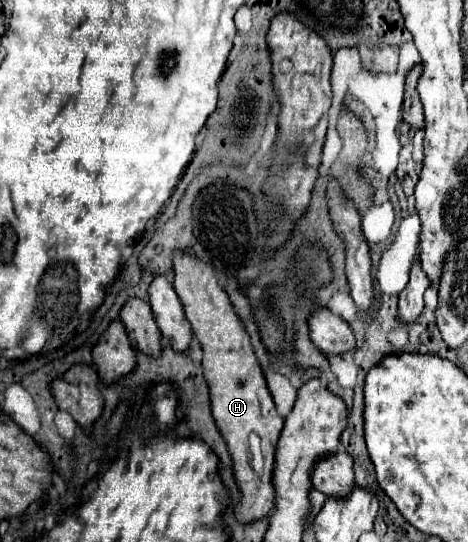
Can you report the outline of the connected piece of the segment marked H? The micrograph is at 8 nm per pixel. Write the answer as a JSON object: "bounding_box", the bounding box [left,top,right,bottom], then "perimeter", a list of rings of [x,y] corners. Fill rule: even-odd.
{"bounding_box":[174,251,284,525],"perimeter":[[[178,251],[174,255],[174,289],[184,305],[186,319],[190,321],[192,331],[202,345],[204,351],[202,367],[204,367],[204,379],[210,389],[212,415],[232,455],[232,471],[236,485],[240,489],[240,501],[234,505],[234,517],[242,525],[260,521],[274,507],[274,487],[272,487],[274,453],[284,419],[278,415],[272,395],[266,387],[266,379],[254,355],[250,335],[246,333],[244,325],[232,311],[230,299],[222,289],[222,285],[218,283],[214,269],[208,263]],[[250,433],[256,433],[262,439],[262,453],[264,453],[262,473],[256,473],[250,467],[250,459],[252,459],[248,449]]]}

